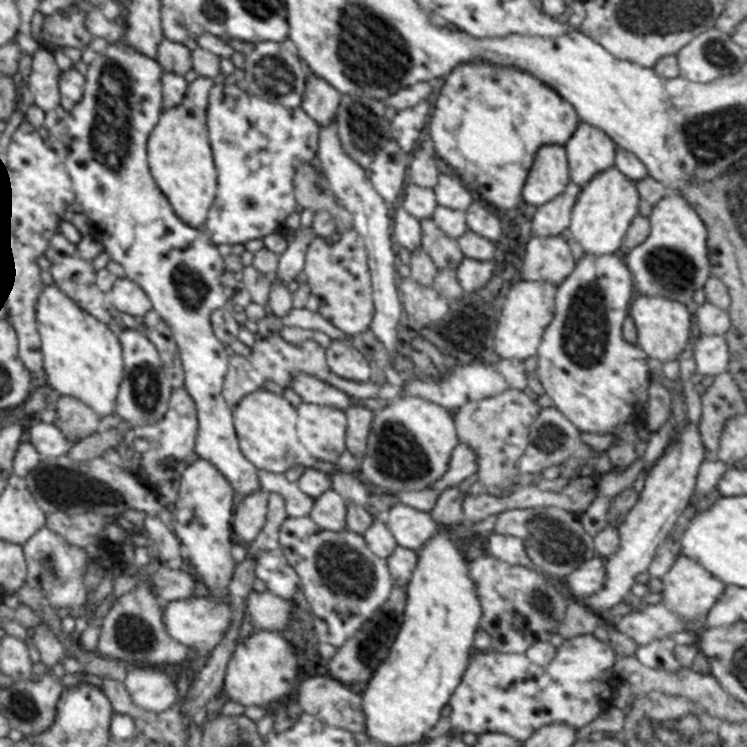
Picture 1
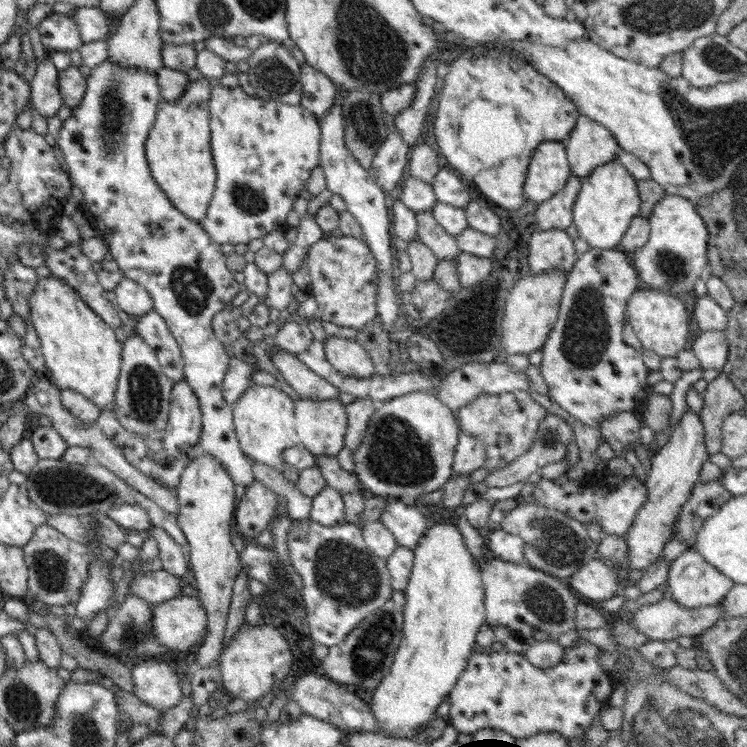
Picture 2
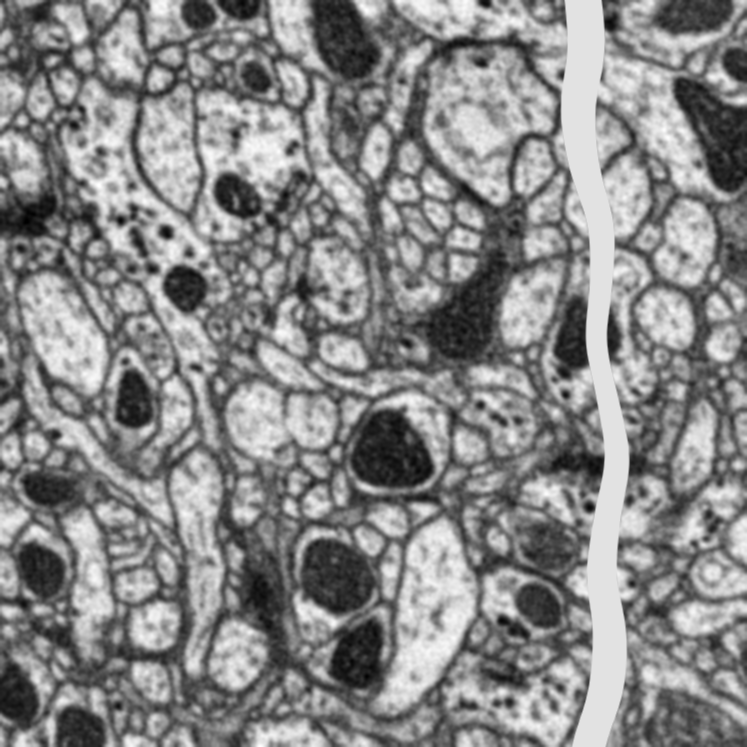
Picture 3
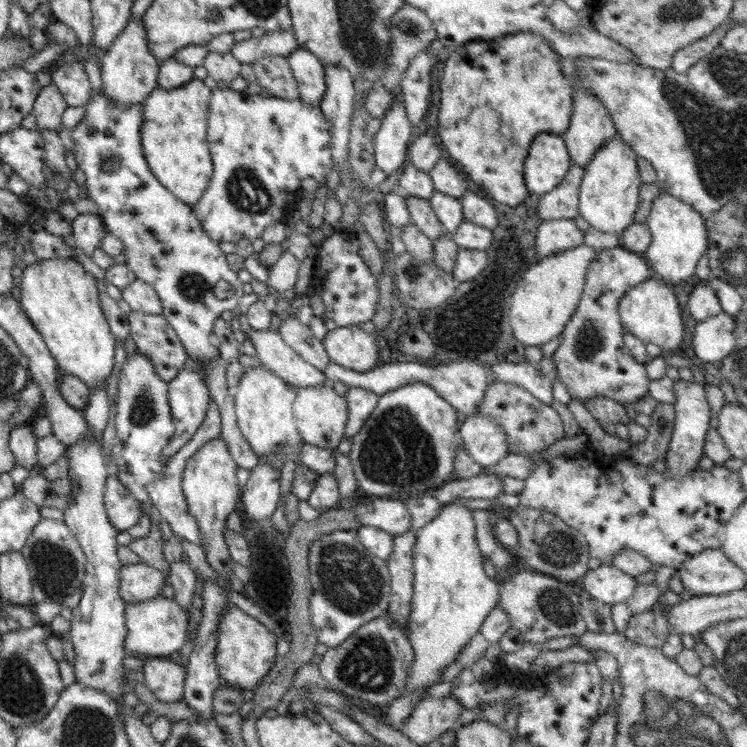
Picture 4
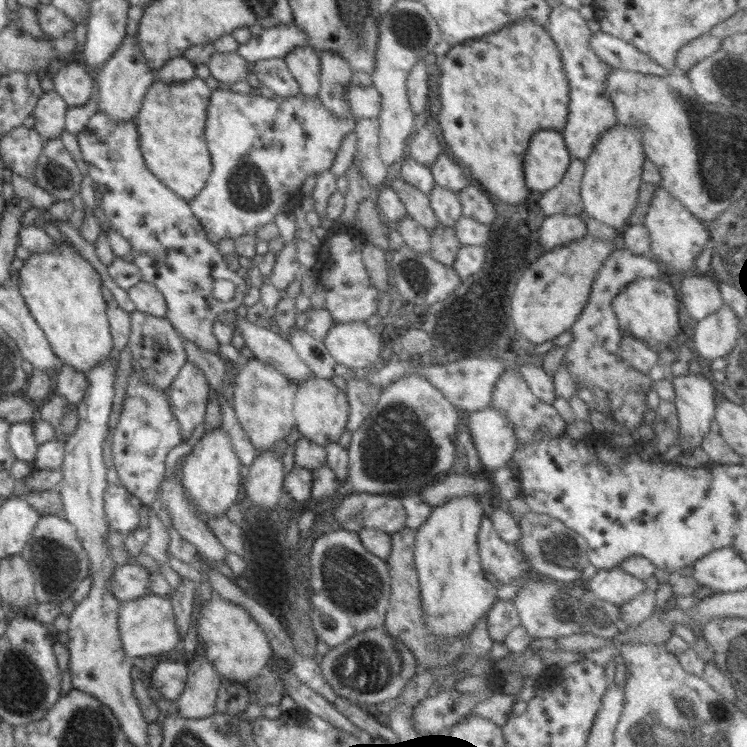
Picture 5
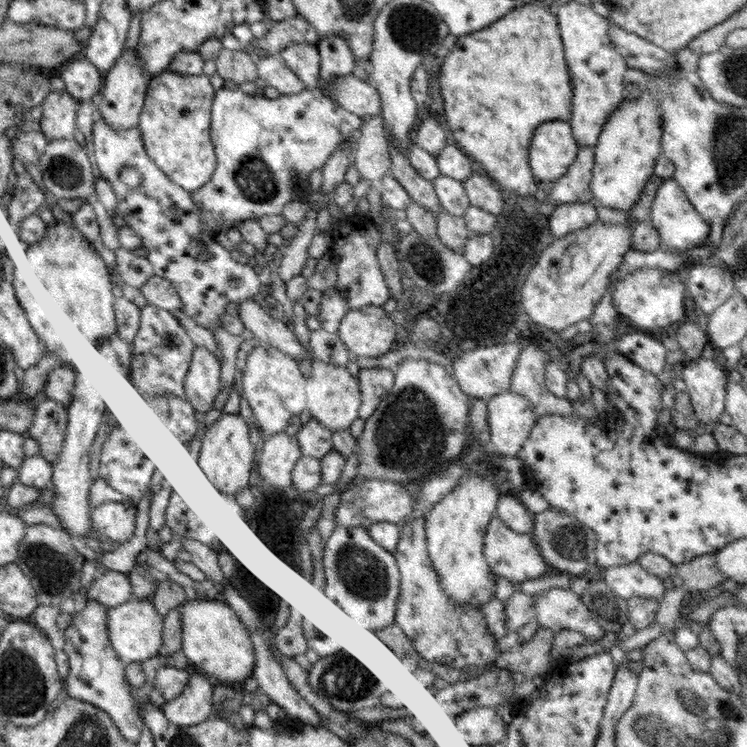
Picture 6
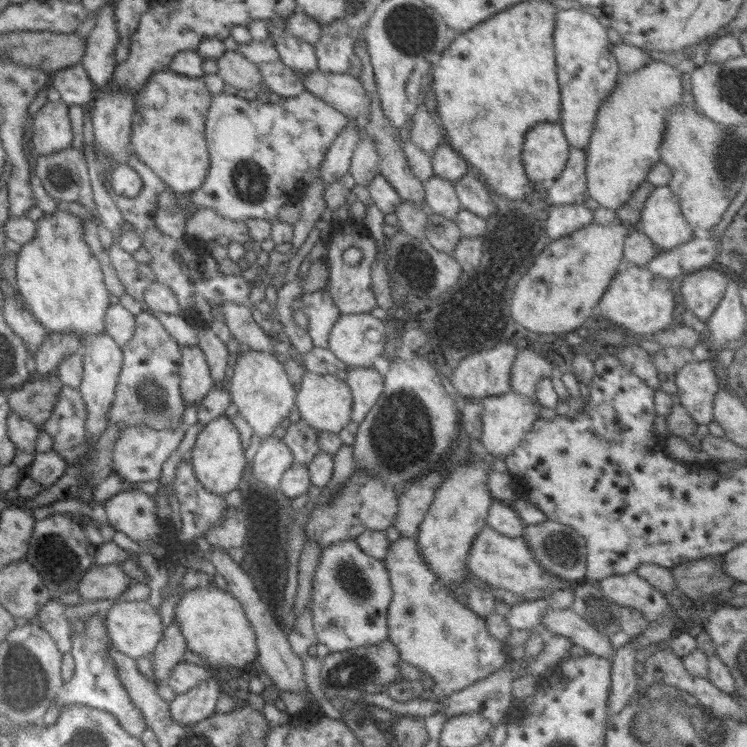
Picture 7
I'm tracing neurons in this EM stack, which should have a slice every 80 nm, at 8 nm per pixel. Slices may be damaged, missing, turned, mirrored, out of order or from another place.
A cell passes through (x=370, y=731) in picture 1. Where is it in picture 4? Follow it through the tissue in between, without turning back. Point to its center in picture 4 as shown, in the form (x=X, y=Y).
(x=452, y=596)

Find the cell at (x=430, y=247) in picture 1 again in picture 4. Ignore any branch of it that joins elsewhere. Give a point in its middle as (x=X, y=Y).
(x=422, y=215)

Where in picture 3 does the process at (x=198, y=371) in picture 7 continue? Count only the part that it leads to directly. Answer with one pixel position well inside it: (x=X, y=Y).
(x=177, y=408)

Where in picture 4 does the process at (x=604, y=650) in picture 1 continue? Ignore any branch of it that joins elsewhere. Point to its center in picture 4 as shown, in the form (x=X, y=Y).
(x=556, y=712)

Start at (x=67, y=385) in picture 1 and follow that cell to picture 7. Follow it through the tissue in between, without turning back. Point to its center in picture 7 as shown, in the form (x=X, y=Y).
(x=63, y=285)

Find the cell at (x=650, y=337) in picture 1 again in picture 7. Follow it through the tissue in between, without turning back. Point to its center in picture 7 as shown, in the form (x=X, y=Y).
(x=643, y=302)

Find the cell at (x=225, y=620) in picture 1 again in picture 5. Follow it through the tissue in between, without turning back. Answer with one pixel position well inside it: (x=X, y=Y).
(x=148, y=628)

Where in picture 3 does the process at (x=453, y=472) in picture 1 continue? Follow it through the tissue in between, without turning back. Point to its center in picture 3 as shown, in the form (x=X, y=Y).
(x=469, y=446)

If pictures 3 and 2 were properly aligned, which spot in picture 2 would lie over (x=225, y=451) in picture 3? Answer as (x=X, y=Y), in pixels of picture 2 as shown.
(x=236, y=451)

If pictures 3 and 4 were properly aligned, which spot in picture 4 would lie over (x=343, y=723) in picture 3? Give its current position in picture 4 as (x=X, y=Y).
(x=356, y=723)

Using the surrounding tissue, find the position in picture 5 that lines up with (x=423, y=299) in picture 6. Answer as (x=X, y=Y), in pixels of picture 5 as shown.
(x=412, y=309)

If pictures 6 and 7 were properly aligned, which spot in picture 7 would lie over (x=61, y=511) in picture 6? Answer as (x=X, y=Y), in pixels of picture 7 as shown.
(x=72, y=501)

